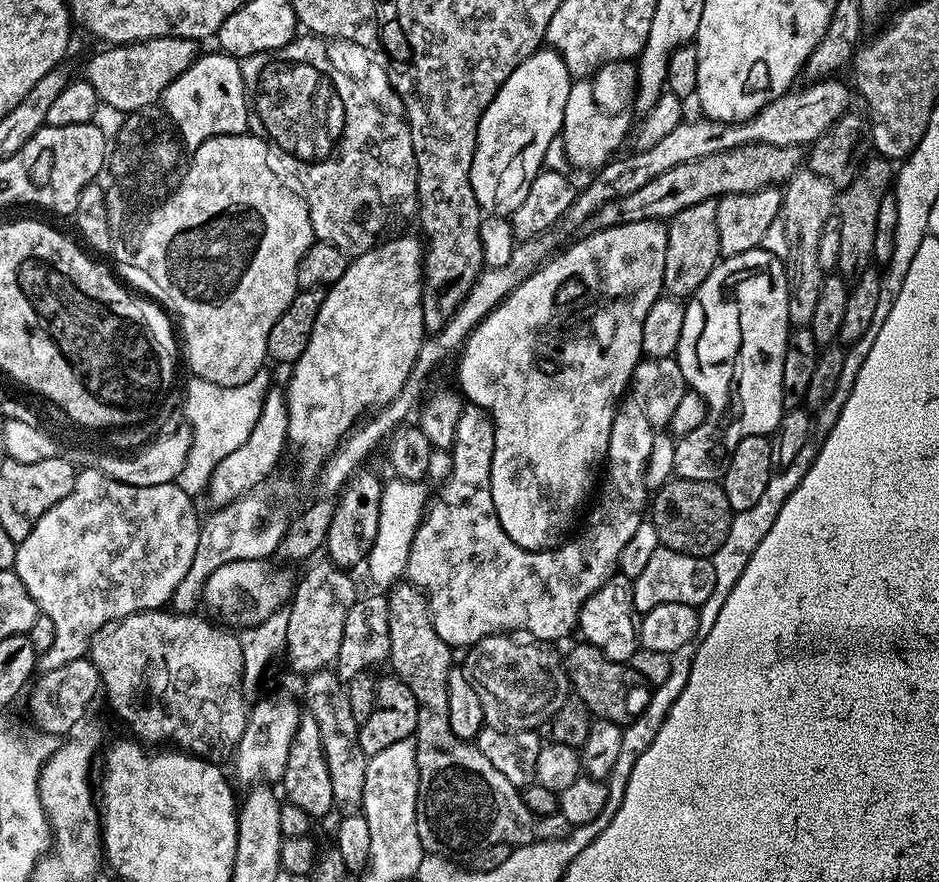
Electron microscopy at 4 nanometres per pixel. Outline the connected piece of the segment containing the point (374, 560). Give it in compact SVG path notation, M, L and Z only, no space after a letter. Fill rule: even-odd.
M392 478L392 481L384 484L378 510L378 534L374 538L366 561L369 578L374 583L381 584L384 587L381 589L391 589L405 575L414 534L418 530L420 519L424 517L424 509L430 503L430 488L428 492L426 485L424 482L399 478Z

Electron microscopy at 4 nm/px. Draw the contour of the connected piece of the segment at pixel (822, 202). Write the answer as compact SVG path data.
M807 168L797 170L783 187L780 219L788 248L784 255L784 273L788 288L788 323L793 329L809 327L813 320L824 277L823 265L818 262L818 238L821 237L822 226L834 214L835 208L835 185Z

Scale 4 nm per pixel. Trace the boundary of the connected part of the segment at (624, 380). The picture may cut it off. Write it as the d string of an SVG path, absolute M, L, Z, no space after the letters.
M660 220L619 224L613 228L604 228L601 232L584 234L577 244L570 245L564 253L561 251L541 264L531 276L527 276L505 298L502 304L496 305L492 309L492 313L471 332L459 353L460 369L456 372L457 378L460 379L459 391L466 397L467 403L485 408L492 415L492 421L496 427L494 430L494 458L490 466L490 490L494 498L494 510L498 514L498 522L502 526L502 530L506 530L508 537L526 550L539 552L557 547L561 543L562 537L565 535L563 532L571 526L572 519L576 516L576 507L587 498L588 491L592 488L591 476L592 471L596 468L596 463L599 460L601 463L608 455L610 430L616 417L617 403L625 395L632 378L632 371L642 359L642 334L646 314L664 292L667 241L668 225Z

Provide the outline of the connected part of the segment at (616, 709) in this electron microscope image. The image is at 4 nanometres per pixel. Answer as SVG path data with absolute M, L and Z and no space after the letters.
M579 643L564 656L569 685L575 697L580 699L597 719L612 721L621 726L632 724L649 704L651 687L629 665L609 660L593 644Z

